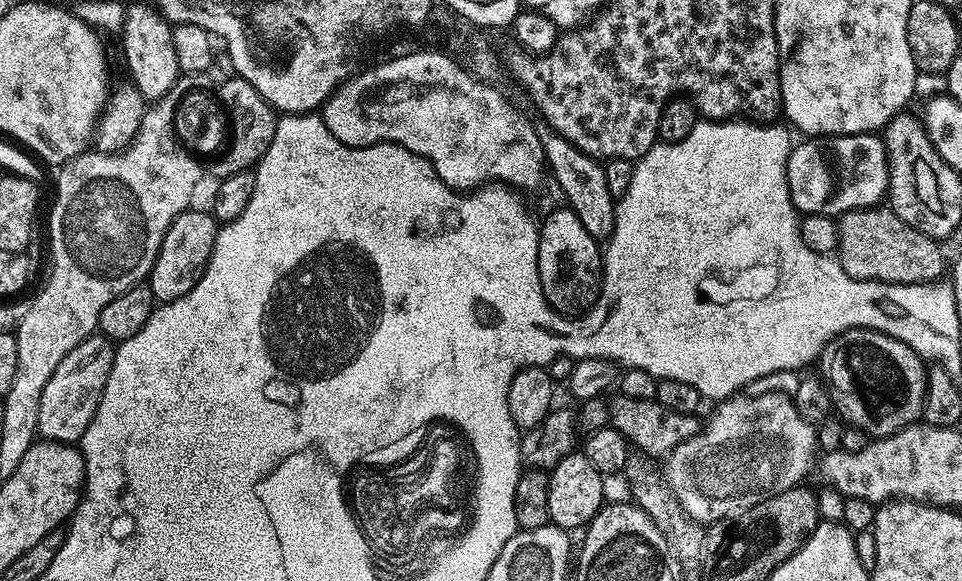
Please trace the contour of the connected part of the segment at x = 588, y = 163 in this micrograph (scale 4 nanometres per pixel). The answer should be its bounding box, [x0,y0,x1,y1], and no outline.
[535,123,616,242]

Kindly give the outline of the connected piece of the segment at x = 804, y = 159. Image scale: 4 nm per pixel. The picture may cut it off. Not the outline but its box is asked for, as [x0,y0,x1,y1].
[786,133,888,218]

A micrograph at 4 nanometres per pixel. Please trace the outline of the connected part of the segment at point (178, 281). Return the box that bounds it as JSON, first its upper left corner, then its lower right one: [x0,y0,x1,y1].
[146,206,221,304]

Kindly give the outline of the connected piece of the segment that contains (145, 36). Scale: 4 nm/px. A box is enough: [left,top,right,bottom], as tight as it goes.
[122,3,182,101]

